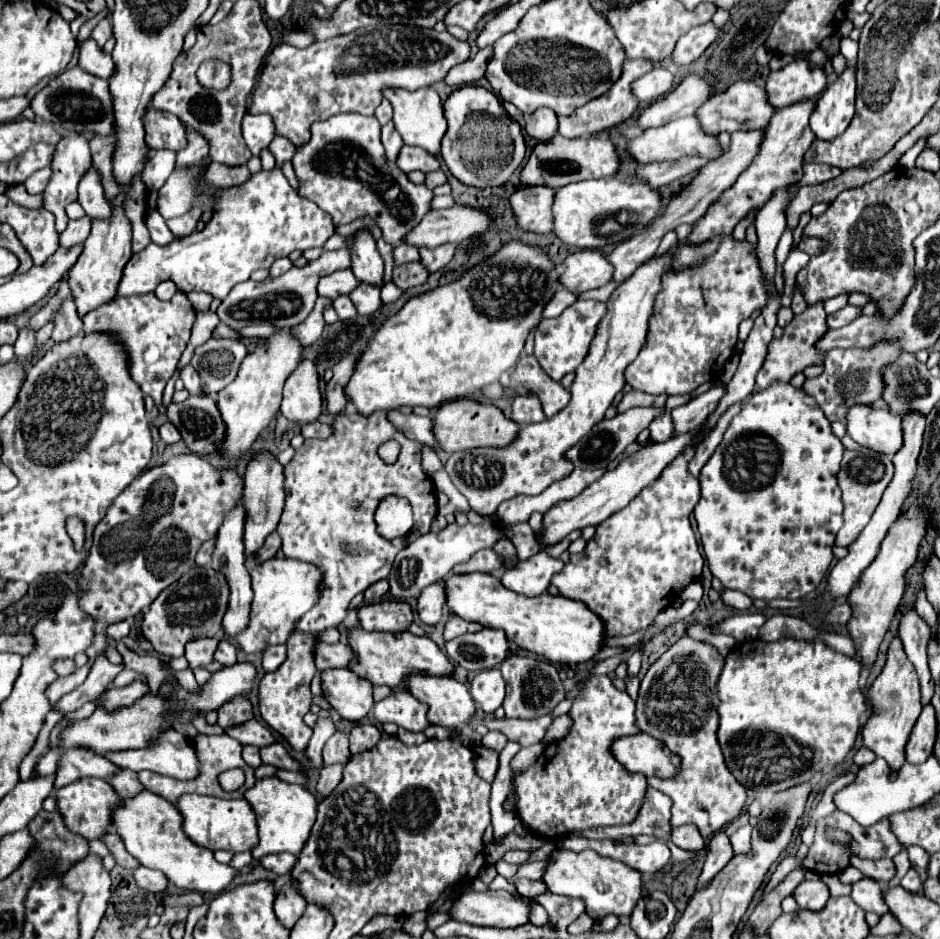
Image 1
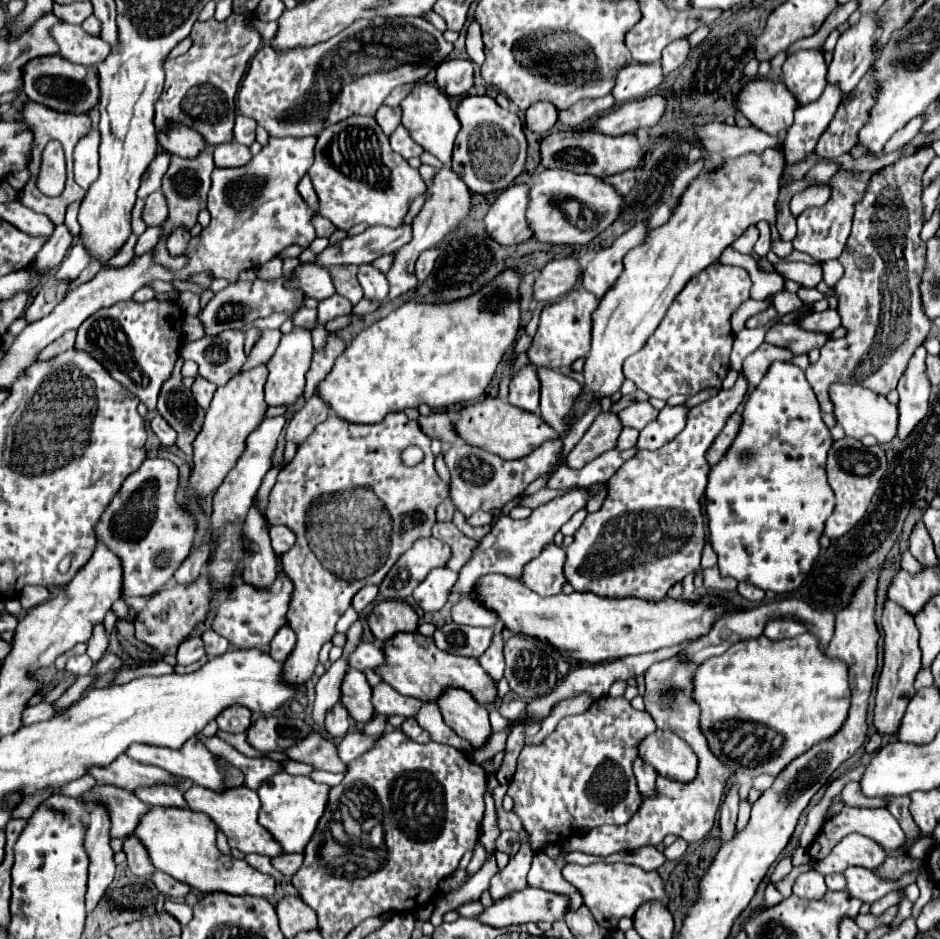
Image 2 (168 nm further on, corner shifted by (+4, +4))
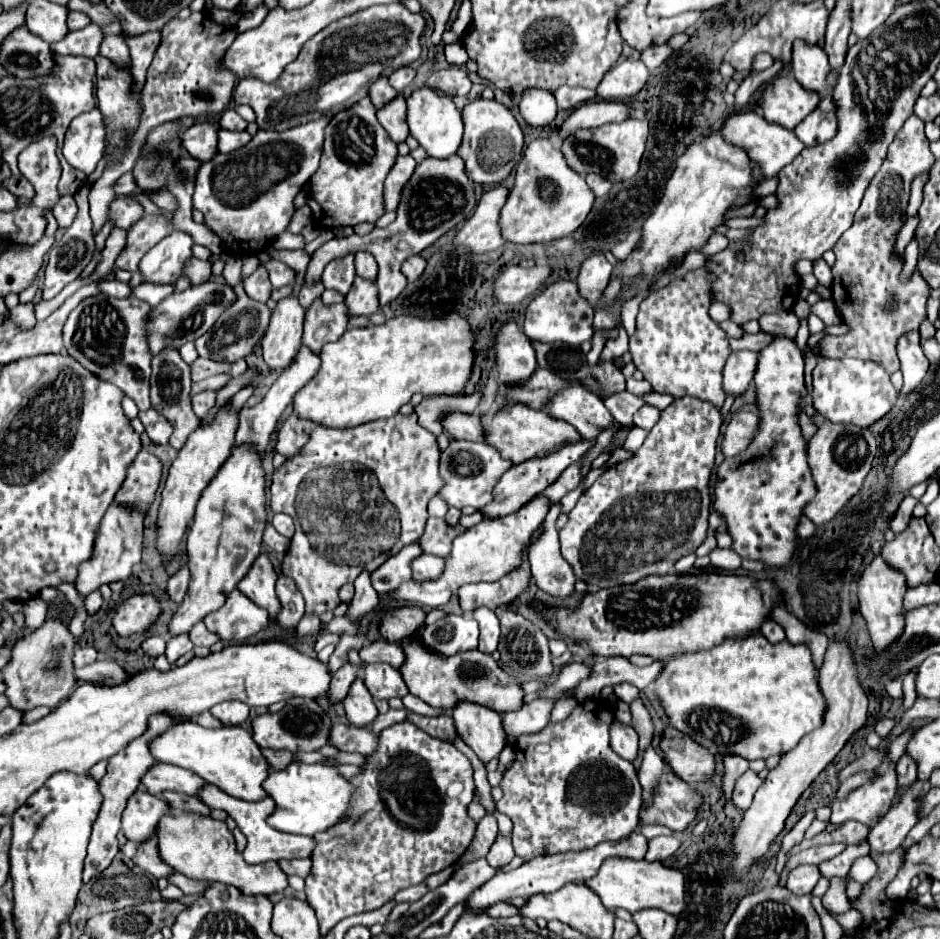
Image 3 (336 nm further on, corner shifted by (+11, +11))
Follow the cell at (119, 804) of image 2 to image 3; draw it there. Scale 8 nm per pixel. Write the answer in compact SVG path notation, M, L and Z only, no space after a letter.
M138 790L122 816L122 832L128 840L134 840L138 844L146 842L150 836L156 834L158 822L164 814L170 814L170 806L164 798L152 796L148 792Z

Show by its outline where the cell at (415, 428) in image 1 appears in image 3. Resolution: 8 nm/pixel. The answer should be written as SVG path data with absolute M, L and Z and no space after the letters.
M452 412L452 414L444 416L442 426L456 440L484 442L484 428L482 428L482 422L480 422L480 416L478 414Z

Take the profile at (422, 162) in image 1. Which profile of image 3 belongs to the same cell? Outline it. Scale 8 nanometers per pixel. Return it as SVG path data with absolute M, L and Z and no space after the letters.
M398 94L392 102L388 102L384 108L378 110L378 122L388 132L388 136L394 142L404 142L408 136L408 124L406 124L406 98Z

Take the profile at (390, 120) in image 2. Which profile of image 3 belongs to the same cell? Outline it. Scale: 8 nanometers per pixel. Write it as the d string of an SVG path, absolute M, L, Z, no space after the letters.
M382 76L382 78L378 78L378 80L370 86L370 92L368 92L368 94L370 94L374 106L380 108L380 106L388 104L392 98L396 98L398 92L388 84L388 76Z

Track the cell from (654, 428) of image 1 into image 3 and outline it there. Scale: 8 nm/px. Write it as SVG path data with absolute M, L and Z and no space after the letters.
M618 392L618 394L612 394L604 400L604 406L610 410L610 414L614 416L614 420L620 424L620 426L630 426L632 424L632 416L634 412L642 406L644 402L630 394L630 392Z

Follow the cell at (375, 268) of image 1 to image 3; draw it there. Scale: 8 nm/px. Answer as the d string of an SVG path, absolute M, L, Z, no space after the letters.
M356 278L352 290L346 294L344 304L348 308L348 318L352 316L372 316L378 310L376 284L364 278Z

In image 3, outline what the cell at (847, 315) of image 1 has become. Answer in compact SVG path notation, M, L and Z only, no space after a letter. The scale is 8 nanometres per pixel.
M774 312L774 314L762 314L760 320L760 332L766 332L766 334L784 334L784 336L796 336L798 332L798 318L794 312Z

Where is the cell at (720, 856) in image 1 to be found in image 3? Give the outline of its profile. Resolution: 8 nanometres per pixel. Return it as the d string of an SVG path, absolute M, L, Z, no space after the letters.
M728 754L724 758L724 766L726 766L726 772L724 772L724 794L726 794L726 798L730 798L736 778L742 776L748 770L748 760L738 756L738 754Z

